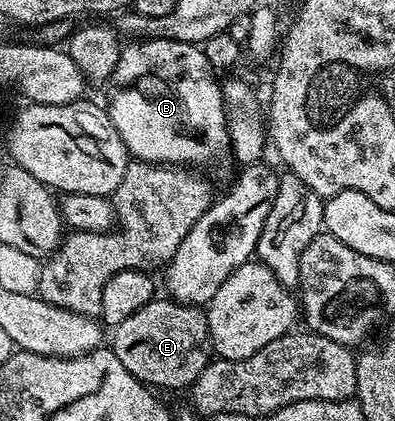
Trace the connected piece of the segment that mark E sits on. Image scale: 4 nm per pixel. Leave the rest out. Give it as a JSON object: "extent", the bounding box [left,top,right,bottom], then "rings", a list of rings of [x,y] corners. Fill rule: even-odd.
{"extent":[109,296,213,390],"rings":[[[159,296],[145,303],[140,310],[133,312],[133,316],[129,316],[129,320],[121,320],[121,324],[113,328],[112,334],[115,335],[109,342],[109,349],[138,382],[151,388],[160,386],[163,390],[179,390],[182,386],[190,387],[206,368],[213,354],[206,313],[198,306],[176,302],[167,296]]]}

